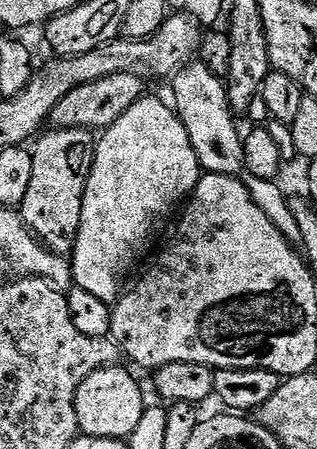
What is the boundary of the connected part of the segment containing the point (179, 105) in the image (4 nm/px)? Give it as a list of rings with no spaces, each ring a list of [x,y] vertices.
[[[194,59],[172,76],[171,85],[173,106],[189,133],[200,168],[208,174],[238,176],[244,170],[244,149],[241,131],[233,119],[235,113],[228,103],[226,82]]]

